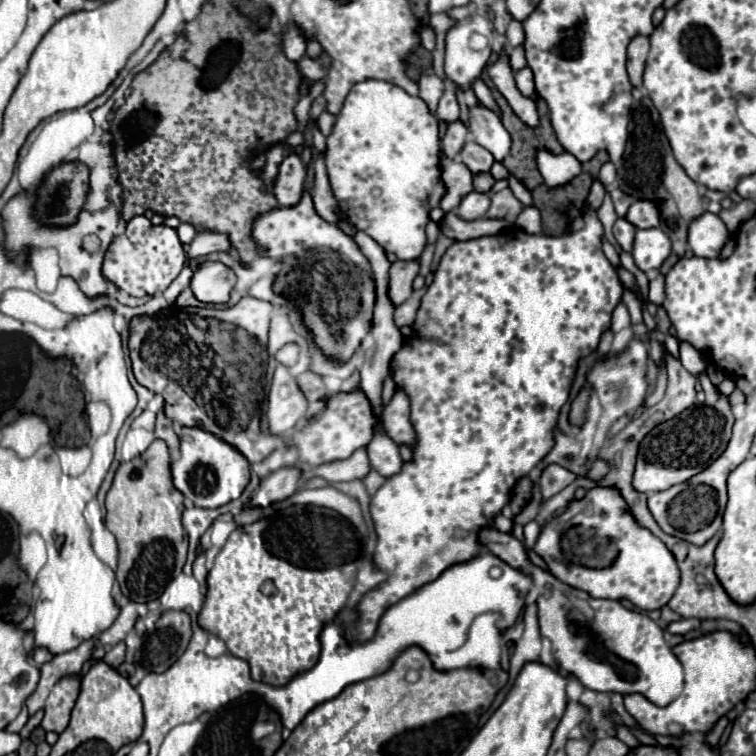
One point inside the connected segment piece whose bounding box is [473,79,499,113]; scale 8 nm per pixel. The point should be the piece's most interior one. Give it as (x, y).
(481, 90)

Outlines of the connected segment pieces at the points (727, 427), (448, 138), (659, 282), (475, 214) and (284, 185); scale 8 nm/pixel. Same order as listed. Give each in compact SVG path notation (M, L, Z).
M727 397L707 399L703 405L693 405L681 415L657 425L641 443L633 475L633 487L641 493L663 491L683 483L707 469L727 447L733 427L731 403Z
M459 119L449 123L447 131L443 135L443 153L445 153L445 157L453 159L461 151L465 139L467 139L467 127L465 127L465 123L459 121Z
M663 277L655 279L649 283L649 301L655 305L661 305L665 299L665 289L663 289Z
M471 191L469 195L463 197L463 201L455 209L455 213L465 221L473 221L473 219L481 219L487 213L487 209L489 209L489 195Z
M289 153L277 171L277 177L273 181L273 195L281 205L295 205L301 199L305 185L305 167L301 163L299 153Z

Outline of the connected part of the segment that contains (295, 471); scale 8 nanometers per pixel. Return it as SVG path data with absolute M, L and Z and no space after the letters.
M283 467L273 471L253 493L249 507L269 507L275 501L291 497L299 487L299 467Z

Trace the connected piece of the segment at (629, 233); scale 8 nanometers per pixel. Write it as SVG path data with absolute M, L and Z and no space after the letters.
M619 217L615 221L613 235L615 235L615 239L617 239L617 243L621 245L623 251L631 251L633 237L635 237L635 229L633 229L633 225L629 225L629 221L625 221L625 217Z

